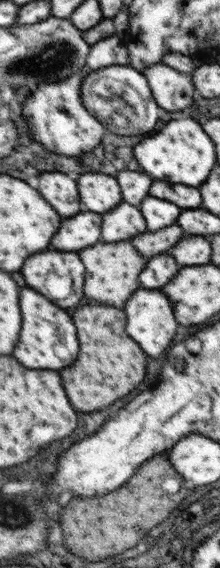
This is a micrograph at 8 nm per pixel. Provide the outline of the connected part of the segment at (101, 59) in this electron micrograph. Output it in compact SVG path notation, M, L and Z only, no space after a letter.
M115 34L93 44L87 55L87 64L93 71L113 65L127 65L129 61L126 46L121 43L121 38Z

